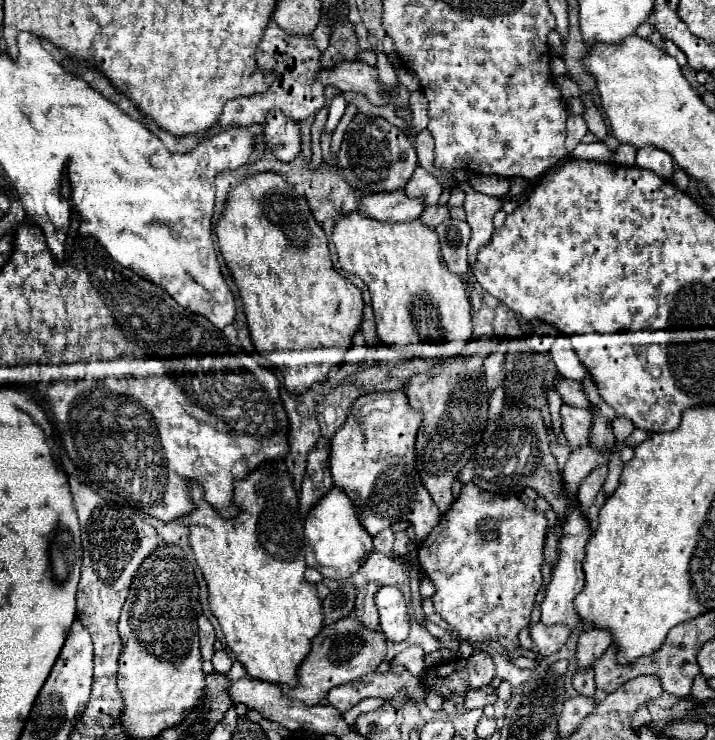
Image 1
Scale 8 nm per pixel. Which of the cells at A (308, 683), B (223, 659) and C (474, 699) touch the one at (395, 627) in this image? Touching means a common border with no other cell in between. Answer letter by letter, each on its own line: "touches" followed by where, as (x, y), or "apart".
A: touches (384, 634)
B: apart
C: apart

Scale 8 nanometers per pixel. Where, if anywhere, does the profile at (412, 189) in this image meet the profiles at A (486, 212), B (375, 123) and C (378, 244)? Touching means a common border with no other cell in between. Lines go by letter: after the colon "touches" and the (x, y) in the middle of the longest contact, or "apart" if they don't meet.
A: apart
B: touches (410, 177)
C: apart

